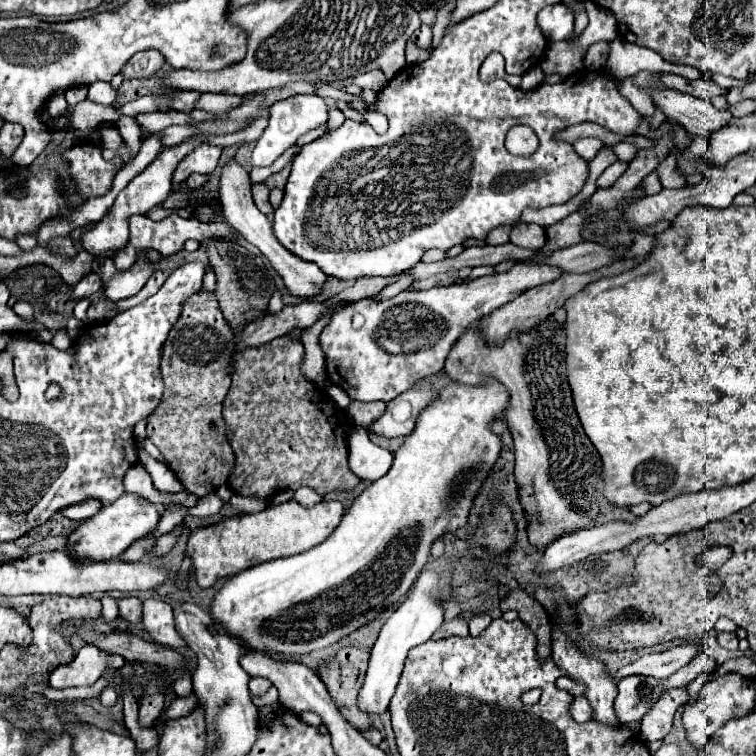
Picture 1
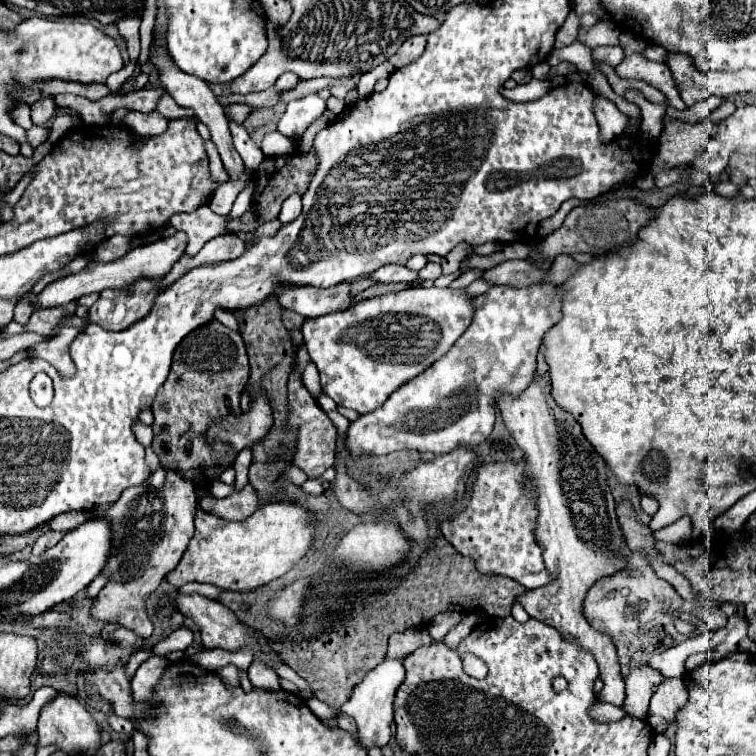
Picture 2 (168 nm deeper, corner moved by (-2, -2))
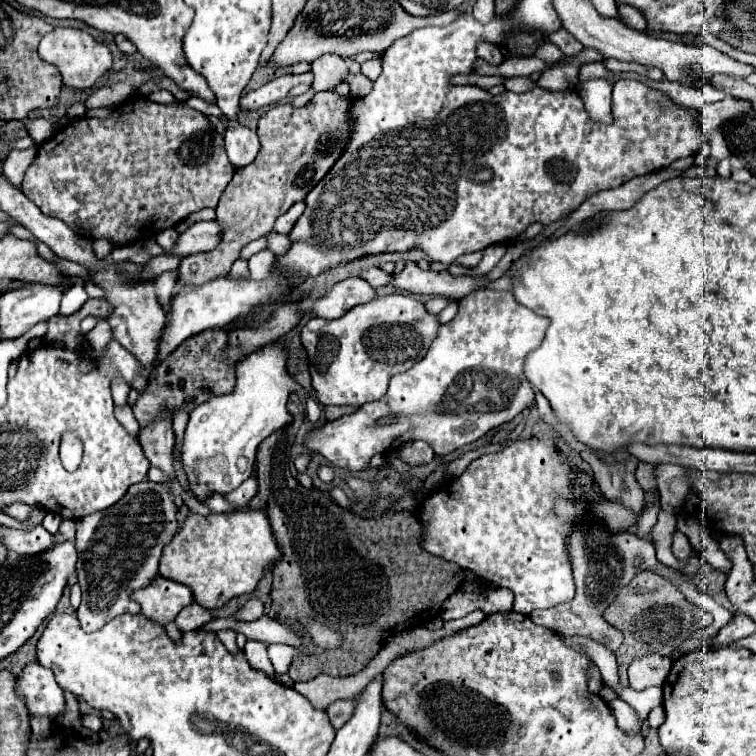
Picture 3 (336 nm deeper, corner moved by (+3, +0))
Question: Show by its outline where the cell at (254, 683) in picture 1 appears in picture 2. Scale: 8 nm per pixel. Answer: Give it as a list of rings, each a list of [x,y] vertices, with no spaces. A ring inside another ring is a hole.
[[[261,661],[251,663],[249,679],[251,679],[253,687],[259,687],[259,689],[269,689],[269,691],[281,689],[275,669],[269,669],[269,665],[261,665]]]

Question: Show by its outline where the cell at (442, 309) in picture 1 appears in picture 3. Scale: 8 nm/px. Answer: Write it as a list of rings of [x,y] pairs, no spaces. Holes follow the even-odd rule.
[[[388,293],[382,297],[374,297],[368,303],[352,307],[346,315],[342,315],[340,319],[334,319],[334,321],[312,317],[302,327],[300,339],[308,353],[312,387],[314,387],[318,401],[322,405],[362,407],[364,403],[382,399],[392,375],[404,373],[404,371],[412,369],[420,359],[424,359],[432,341],[438,335],[438,329],[440,329],[438,315],[428,313],[426,305],[418,299],[414,299],[410,293]]]

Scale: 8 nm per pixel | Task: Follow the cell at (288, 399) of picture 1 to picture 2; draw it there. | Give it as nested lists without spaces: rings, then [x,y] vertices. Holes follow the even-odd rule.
[[[299,373],[289,375],[289,429],[299,431],[297,439],[297,453],[293,455],[293,465],[303,469],[309,479],[319,477],[327,467],[333,465],[335,461],[335,437],[337,429],[327,417],[327,413],[317,405],[317,401],[309,395],[305,385],[301,383]]]

